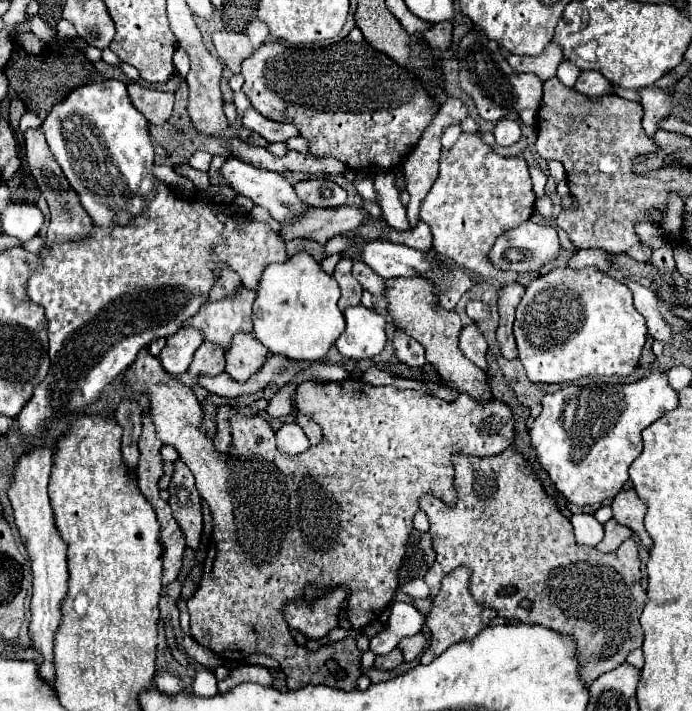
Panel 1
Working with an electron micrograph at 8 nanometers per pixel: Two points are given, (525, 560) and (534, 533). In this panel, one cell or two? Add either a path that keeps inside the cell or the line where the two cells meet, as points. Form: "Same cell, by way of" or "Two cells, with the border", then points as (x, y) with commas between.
Same cell, by way of (526, 554)

